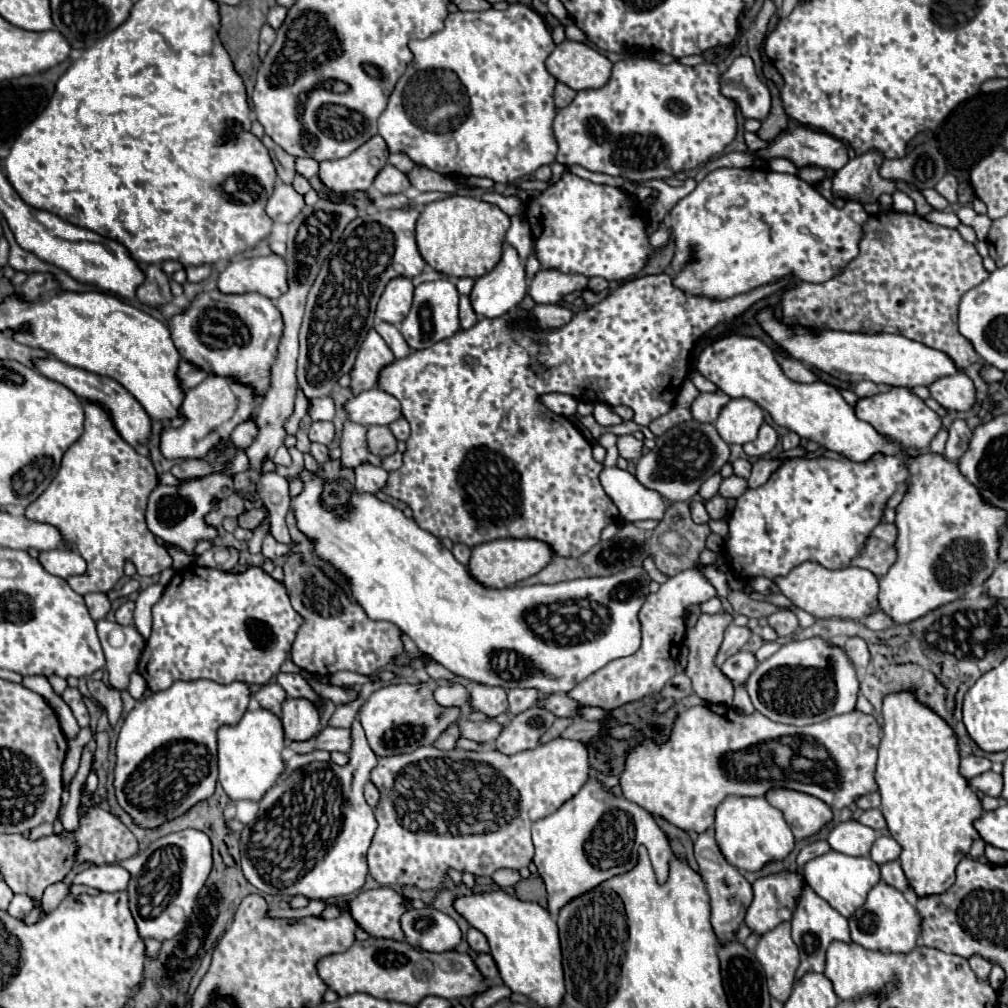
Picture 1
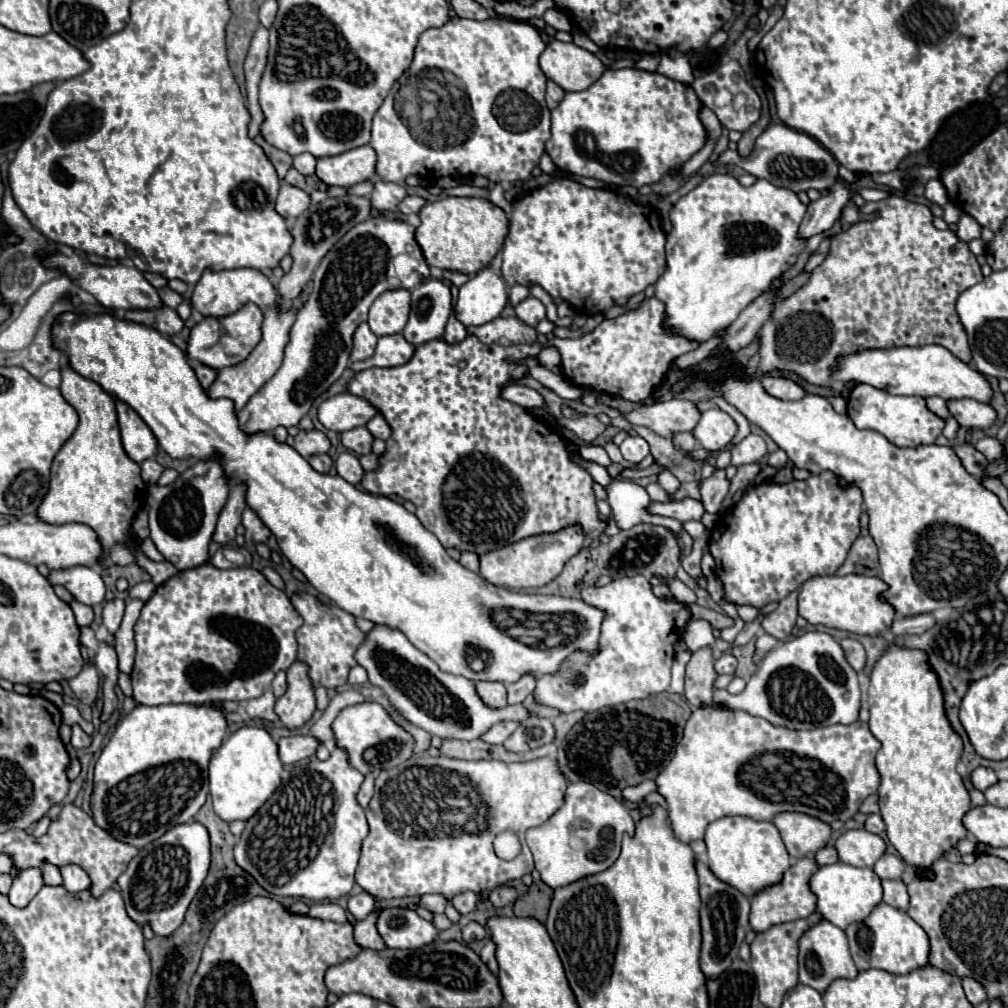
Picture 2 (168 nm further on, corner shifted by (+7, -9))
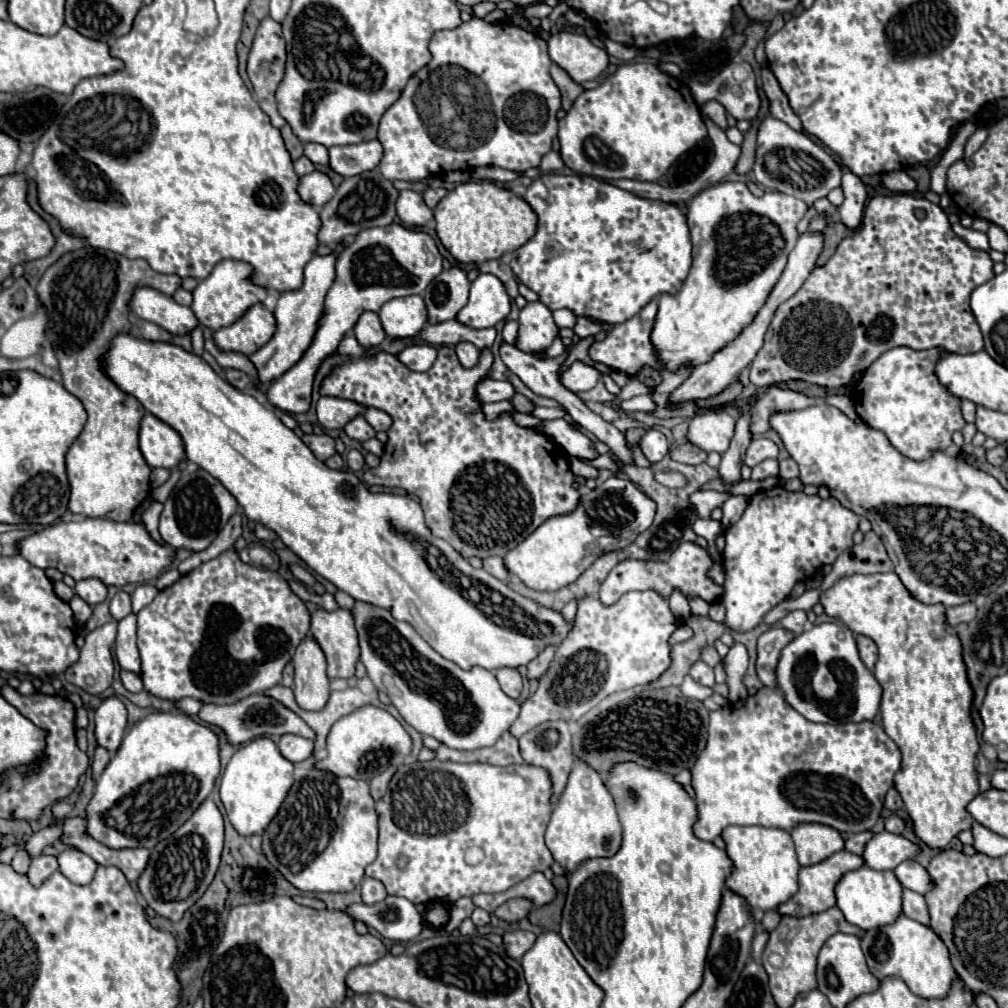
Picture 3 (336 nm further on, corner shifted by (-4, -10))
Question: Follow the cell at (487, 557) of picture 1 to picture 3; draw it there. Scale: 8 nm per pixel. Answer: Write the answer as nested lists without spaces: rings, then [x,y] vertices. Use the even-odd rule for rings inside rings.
[[[609,477],[593,491],[581,493],[577,511],[547,519],[529,539],[517,545],[503,557],[503,563],[511,575],[517,575],[527,587],[537,591],[557,591],[571,585],[599,555],[617,551],[633,543],[655,517],[655,501],[643,495],[631,481],[621,477]]]

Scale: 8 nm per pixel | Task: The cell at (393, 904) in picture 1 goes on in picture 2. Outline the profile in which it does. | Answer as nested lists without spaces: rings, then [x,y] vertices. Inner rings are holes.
[[[360,892],[360,894],[348,898],[348,910],[350,910],[358,920],[366,918],[366,916],[374,910],[374,904],[376,904],[376,900],[374,900],[368,892]]]

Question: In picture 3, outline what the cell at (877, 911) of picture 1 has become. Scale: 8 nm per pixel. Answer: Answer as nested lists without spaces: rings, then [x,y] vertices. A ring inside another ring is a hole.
[[[903,913],[889,925],[881,925],[877,929],[865,931],[861,939],[861,949],[867,957],[869,971],[877,979],[895,975],[903,979],[907,987],[919,997],[927,997],[927,999],[945,997],[951,987],[951,981],[957,977],[949,961],[949,951],[945,943],[939,939],[939,935],[931,927],[915,919],[909,919]]]

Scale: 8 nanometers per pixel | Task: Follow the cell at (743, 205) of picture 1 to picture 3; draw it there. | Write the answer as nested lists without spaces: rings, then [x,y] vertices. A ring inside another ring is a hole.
[[[725,181],[711,185],[689,201],[687,225],[693,243],[693,265],[683,287],[675,295],[663,293],[659,297],[659,313],[651,333],[651,341],[657,347],[659,359],[661,363],[665,363],[665,369],[677,369],[685,361],[691,361],[693,365],[709,361],[715,351],[735,339],[741,329],[753,321],[785,269],[787,255],[791,253],[799,237],[797,223],[803,219],[805,211],[807,205],[793,195],[765,191],[761,197],[755,197],[743,181]]]

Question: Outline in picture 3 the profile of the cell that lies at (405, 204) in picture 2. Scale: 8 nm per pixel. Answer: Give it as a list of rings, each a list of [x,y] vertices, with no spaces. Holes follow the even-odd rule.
[[[427,189],[427,191],[423,193],[423,201],[425,201],[425,205],[427,205],[429,209],[435,209],[435,205],[437,205],[445,195],[447,195],[445,189]]]

